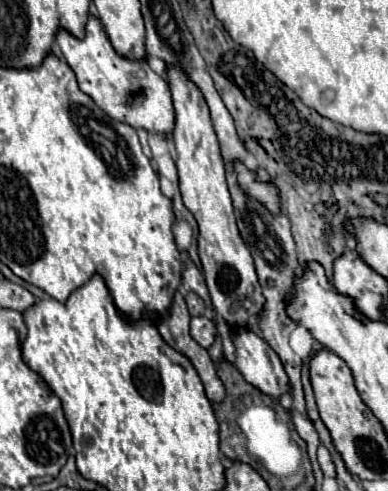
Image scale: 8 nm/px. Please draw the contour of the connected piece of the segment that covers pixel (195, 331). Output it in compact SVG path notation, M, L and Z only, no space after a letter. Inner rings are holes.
M192 317L190 321L190 335L198 345L208 349L214 343L216 337L216 327L208 317Z

